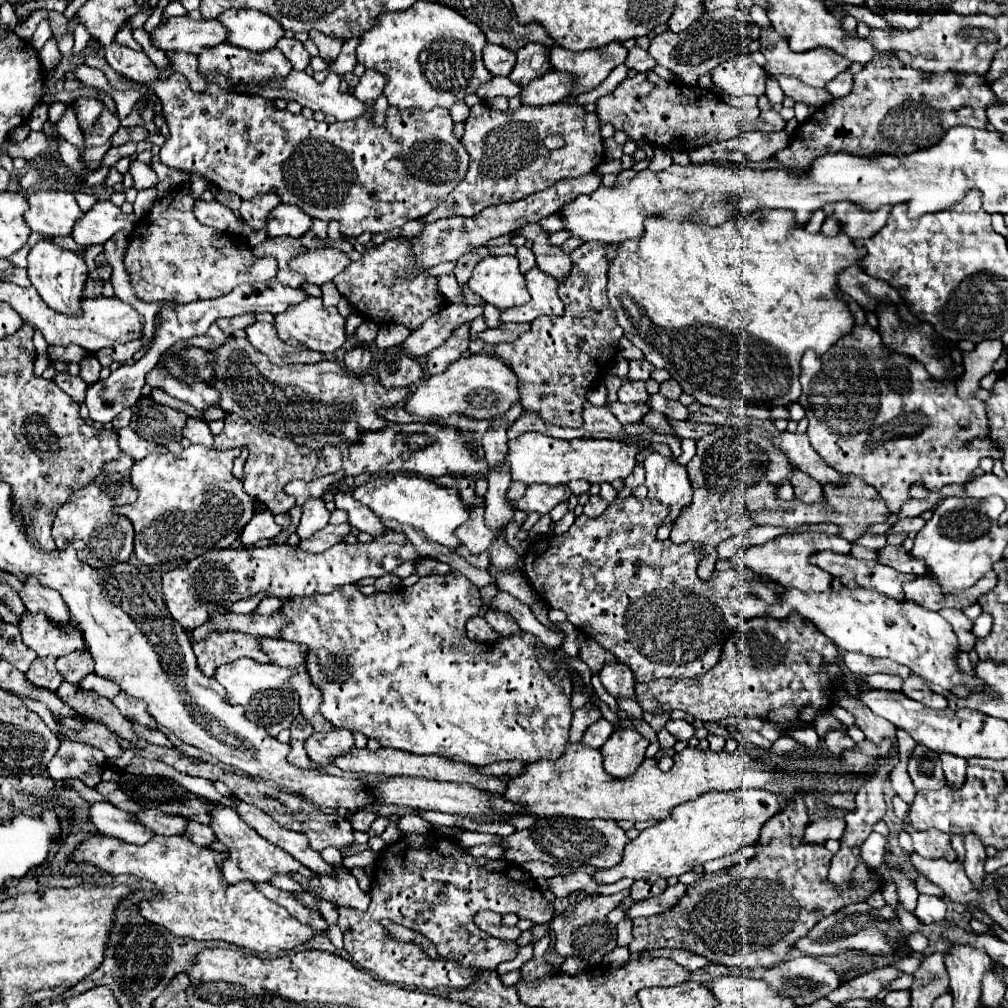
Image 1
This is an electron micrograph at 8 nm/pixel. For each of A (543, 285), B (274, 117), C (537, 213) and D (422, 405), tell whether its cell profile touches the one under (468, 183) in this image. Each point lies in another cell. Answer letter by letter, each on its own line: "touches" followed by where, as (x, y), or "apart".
A: apart
B: touches (460, 183)
C: touches (529, 194)
D: apart

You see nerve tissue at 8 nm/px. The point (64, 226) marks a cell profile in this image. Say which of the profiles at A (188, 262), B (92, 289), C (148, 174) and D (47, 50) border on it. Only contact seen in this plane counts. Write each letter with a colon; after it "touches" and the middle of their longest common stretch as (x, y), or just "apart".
A: apart
B: apart
C: apart
D: apart

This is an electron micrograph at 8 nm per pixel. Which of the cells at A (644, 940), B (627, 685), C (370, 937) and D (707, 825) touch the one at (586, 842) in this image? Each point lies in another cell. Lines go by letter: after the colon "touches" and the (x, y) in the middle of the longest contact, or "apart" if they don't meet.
A: apart
B: apart
C: touches (512, 862)
D: touches (619, 858)

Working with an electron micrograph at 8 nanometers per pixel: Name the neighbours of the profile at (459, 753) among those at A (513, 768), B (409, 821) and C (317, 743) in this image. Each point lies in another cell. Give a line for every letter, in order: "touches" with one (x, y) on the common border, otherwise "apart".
A: touches (500, 761)
B: apart
C: touches (343, 728)

